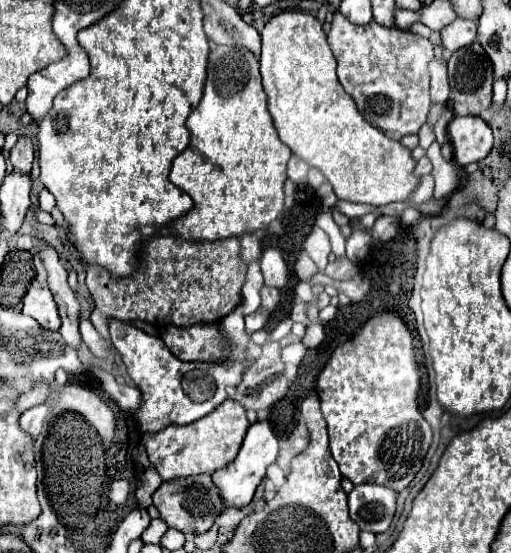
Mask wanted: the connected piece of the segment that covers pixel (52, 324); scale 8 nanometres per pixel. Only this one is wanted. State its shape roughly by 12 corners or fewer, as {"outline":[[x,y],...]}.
{"outline":[[29,286],[23,312],[47,330],[61,326],[47,286]]}

